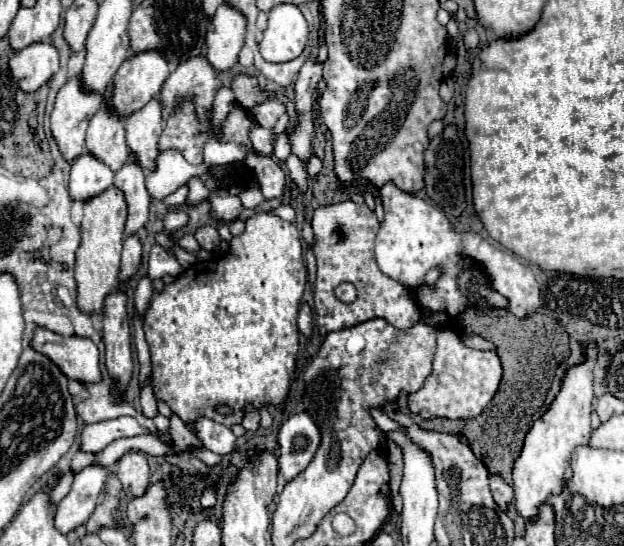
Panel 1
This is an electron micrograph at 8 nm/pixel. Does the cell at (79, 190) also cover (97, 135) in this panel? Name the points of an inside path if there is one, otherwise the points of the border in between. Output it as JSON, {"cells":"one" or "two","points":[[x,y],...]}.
{"cells":"two","points":[[85,151],[97,156],[115,173]]}

